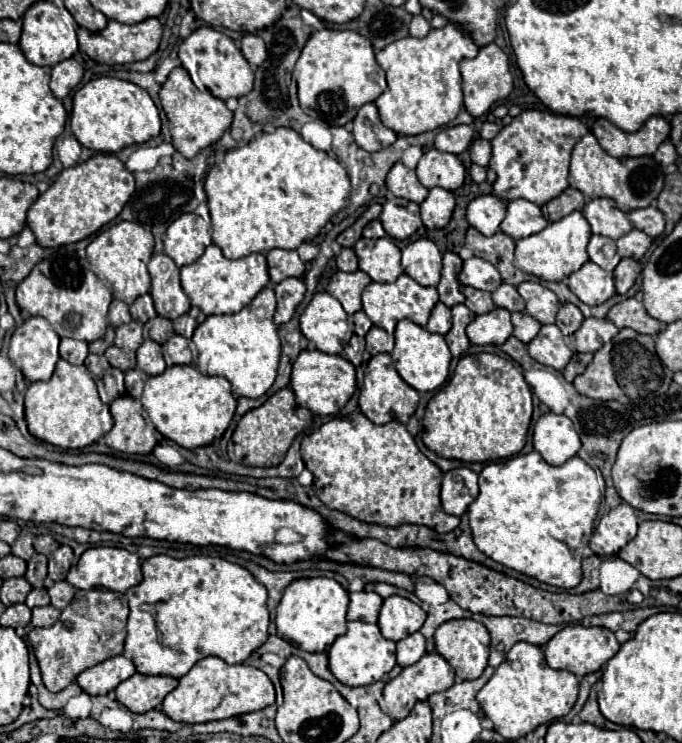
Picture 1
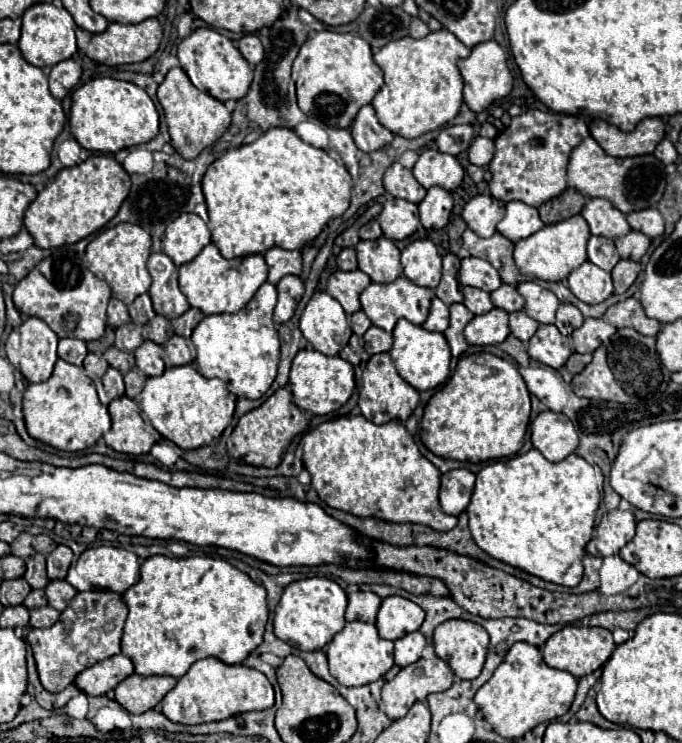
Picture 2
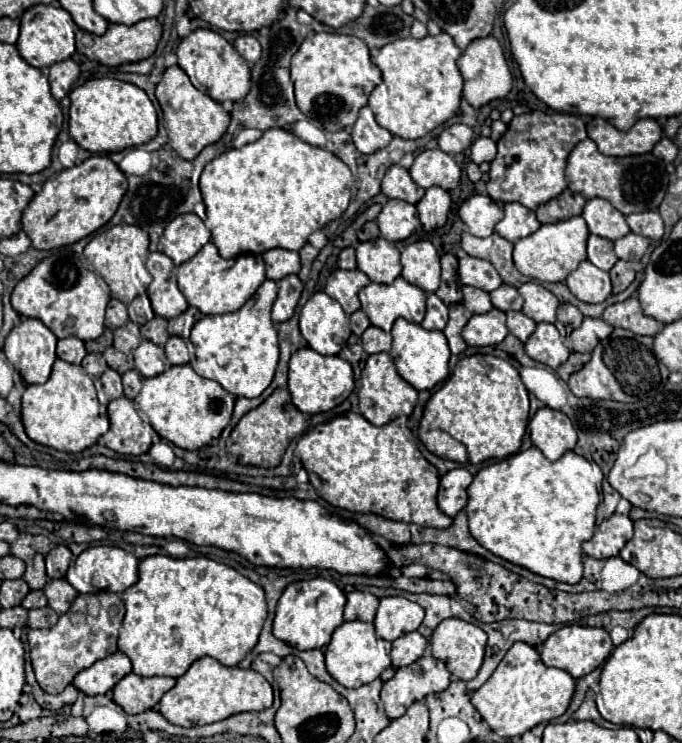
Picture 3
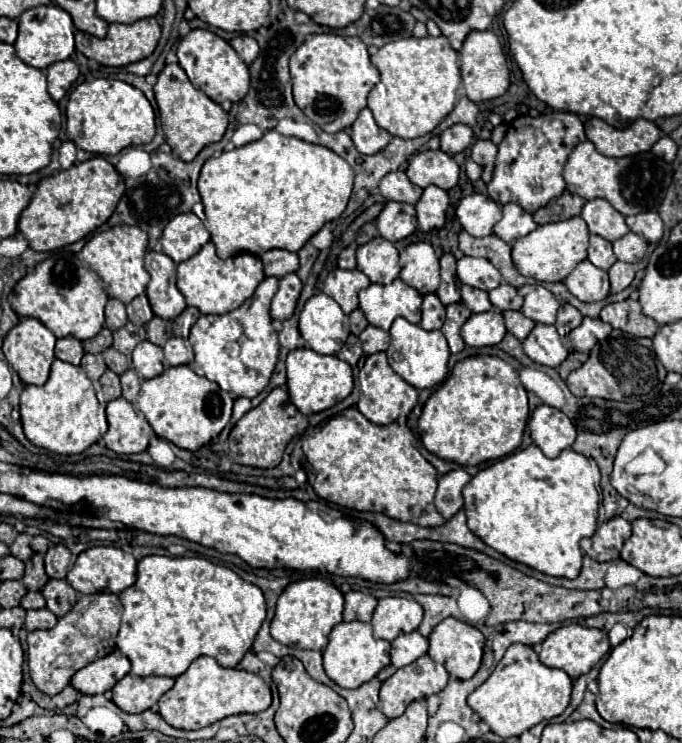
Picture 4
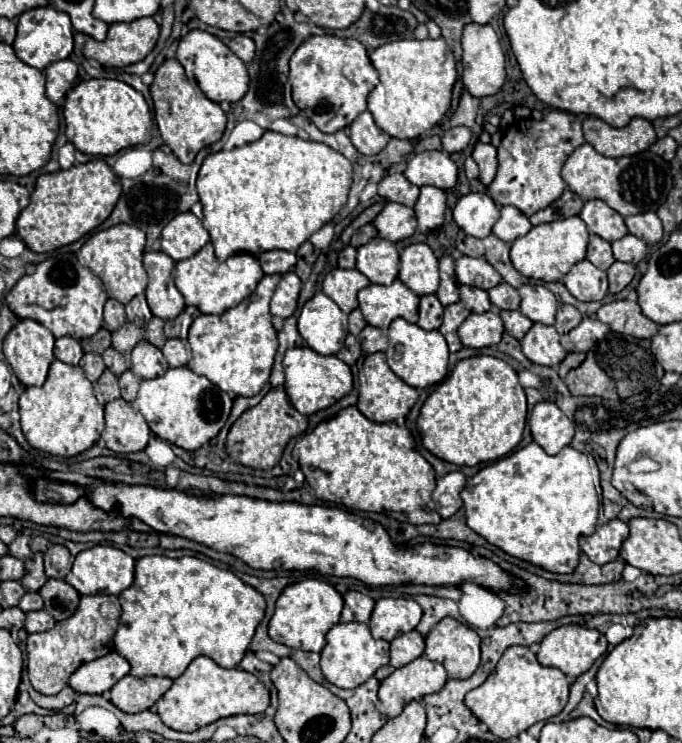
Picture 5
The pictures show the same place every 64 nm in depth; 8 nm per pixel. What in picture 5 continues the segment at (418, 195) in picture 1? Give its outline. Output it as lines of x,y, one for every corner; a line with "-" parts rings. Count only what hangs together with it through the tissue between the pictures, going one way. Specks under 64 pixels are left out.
396,170
396,172
388,172
388,176
384,176
378,182
378,194
388,200
388,202
398,202
398,204
406,204
406,206
414,206
420,194
420,188
410,184
406,180
406,176

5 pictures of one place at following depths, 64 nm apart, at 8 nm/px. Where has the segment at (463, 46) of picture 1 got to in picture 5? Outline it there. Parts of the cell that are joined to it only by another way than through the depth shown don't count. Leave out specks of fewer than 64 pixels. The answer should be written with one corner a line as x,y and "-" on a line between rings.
442,38
388,42
380,48
376,48
370,54
370,60
380,74
380,82
386,88
384,108
372,112
374,122
380,130
384,130
386,134
390,134
394,138
410,138
412,140
412,138
418,138
424,132
432,130
442,120
442,116
448,114
448,110
452,106
452,90
454,90
454,84
458,80
458,72
456,72
456,64
454,64
454,54

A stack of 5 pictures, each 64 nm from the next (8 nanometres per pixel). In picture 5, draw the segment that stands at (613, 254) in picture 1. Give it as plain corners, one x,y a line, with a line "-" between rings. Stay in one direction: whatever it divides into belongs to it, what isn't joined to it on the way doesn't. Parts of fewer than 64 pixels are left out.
590,236
586,258
600,270
608,270
616,262
616,258
612,254
612,248
610,248
610,242
600,238
600,236

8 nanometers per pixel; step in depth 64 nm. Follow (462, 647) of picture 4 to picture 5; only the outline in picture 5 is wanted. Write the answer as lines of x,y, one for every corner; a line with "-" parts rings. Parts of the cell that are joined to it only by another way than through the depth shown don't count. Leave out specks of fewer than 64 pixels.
444,618
426,636
424,654
440,662
450,678
470,678
480,664
480,642
468,624

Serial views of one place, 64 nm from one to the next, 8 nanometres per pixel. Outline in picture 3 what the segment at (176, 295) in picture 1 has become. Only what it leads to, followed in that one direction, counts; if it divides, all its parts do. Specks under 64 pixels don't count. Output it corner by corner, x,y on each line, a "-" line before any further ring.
152,252
148,256
146,268
154,278
152,284
148,286
152,310
166,320
180,316
188,308
188,302
184,294
178,290
174,276
174,262
162,252

